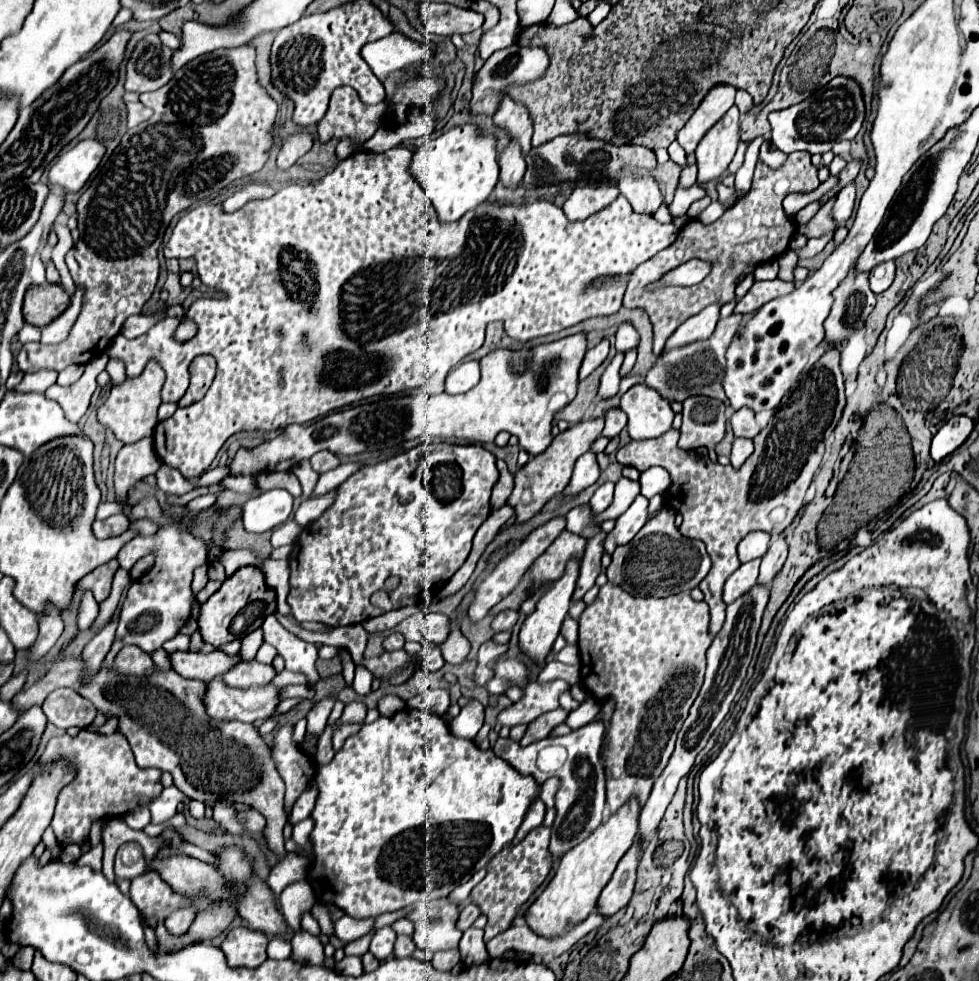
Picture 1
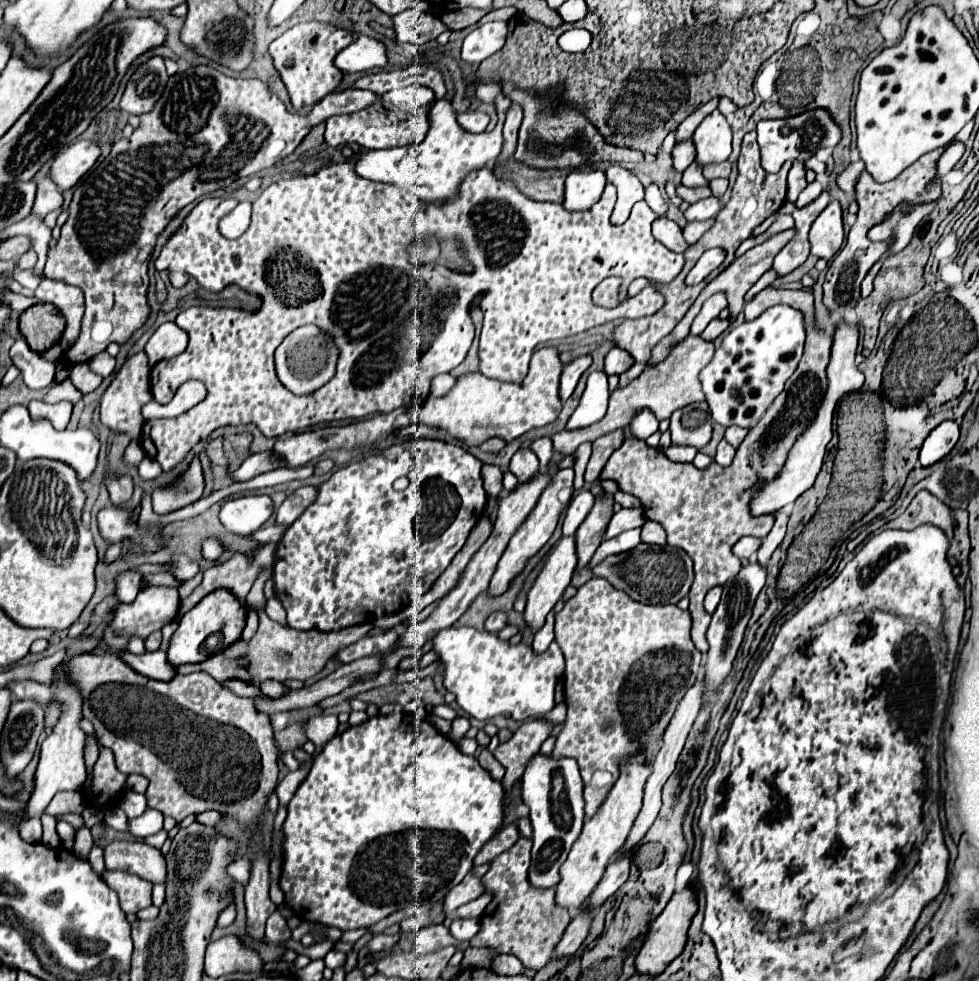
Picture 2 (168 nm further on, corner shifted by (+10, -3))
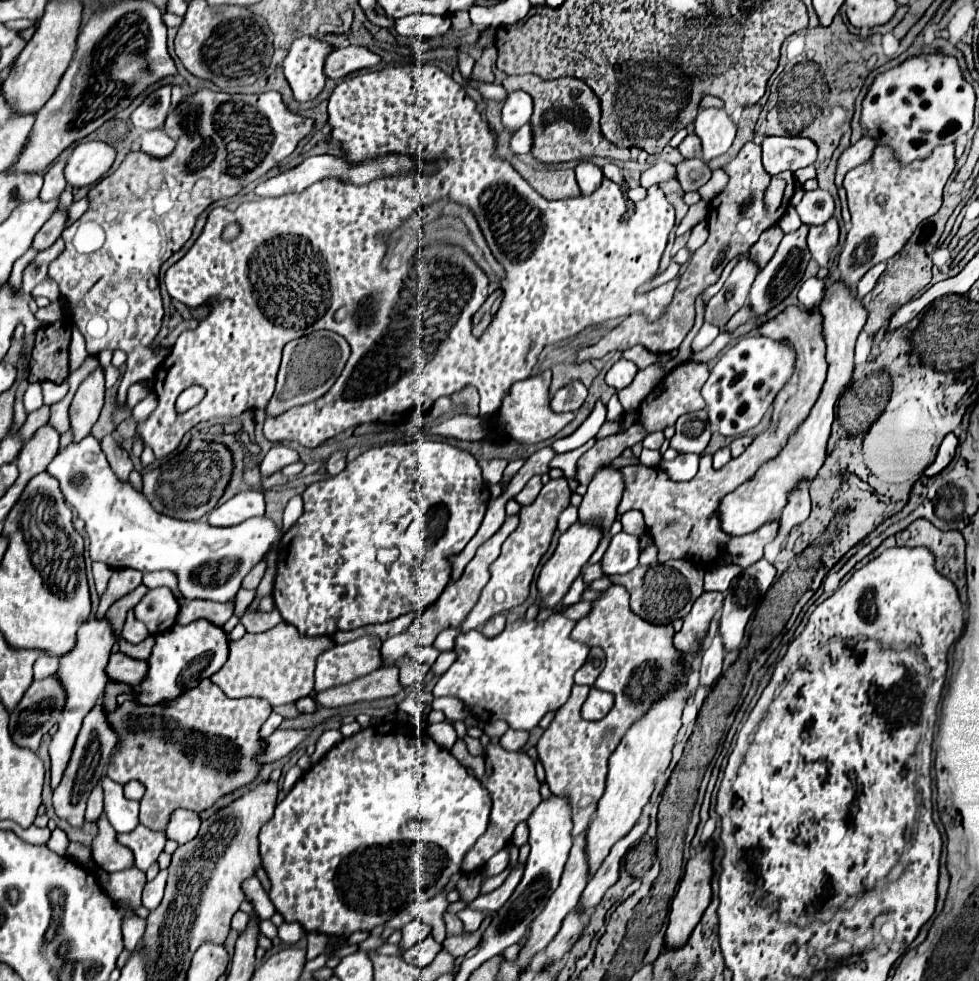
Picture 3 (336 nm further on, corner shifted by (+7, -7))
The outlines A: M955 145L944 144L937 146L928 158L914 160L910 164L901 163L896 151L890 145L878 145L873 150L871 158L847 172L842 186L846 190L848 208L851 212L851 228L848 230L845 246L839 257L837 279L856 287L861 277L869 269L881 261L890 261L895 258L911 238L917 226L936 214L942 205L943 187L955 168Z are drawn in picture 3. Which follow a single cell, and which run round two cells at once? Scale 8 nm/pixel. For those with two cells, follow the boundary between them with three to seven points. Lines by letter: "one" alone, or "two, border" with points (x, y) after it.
A: one

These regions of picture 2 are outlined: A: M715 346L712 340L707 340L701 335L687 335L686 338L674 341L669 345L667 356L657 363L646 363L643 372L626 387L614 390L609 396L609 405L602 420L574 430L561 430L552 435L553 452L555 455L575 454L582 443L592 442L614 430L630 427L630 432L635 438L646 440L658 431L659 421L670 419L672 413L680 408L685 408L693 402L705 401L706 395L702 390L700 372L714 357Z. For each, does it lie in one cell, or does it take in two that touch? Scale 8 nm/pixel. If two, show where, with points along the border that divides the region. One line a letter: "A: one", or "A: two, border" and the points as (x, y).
A: two, border (659, 420), (647, 408), (640, 408), (629, 419), (629, 425)

